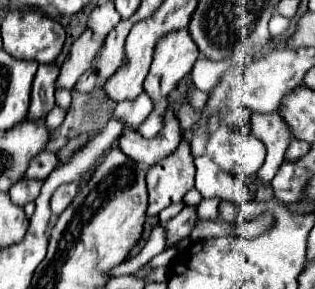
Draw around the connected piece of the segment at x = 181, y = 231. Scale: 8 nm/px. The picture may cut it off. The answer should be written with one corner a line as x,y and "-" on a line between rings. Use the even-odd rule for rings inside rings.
183,207
183,211
181,211
177,217
169,219
169,221
165,221
165,223
159,223
159,225
165,229
165,241
167,241
165,249
169,249
169,247
173,247
175,243
179,243
181,239
189,237
189,233
191,233
195,221
197,221
195,207

